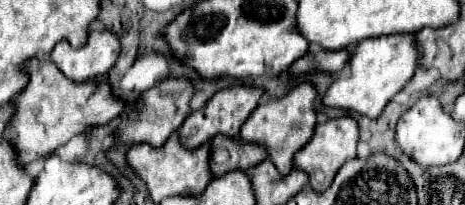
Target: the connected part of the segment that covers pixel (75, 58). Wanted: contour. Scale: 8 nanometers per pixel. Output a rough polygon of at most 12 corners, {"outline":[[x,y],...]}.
{"outline":[[113,31],[81,49],[59,41],[51,61],[75,81],[107,73],[121,53]]}

